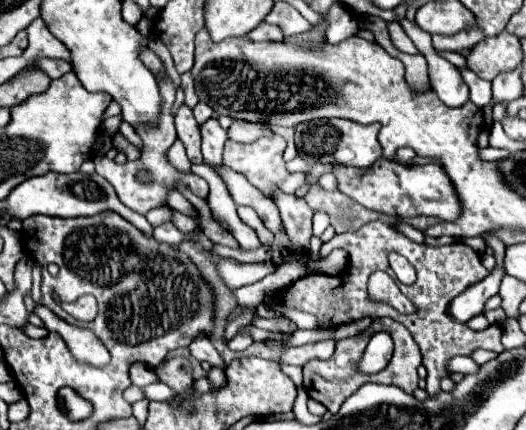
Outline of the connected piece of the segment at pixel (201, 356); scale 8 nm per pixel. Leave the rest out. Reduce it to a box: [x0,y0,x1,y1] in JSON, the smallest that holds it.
[188,334,224,368]

